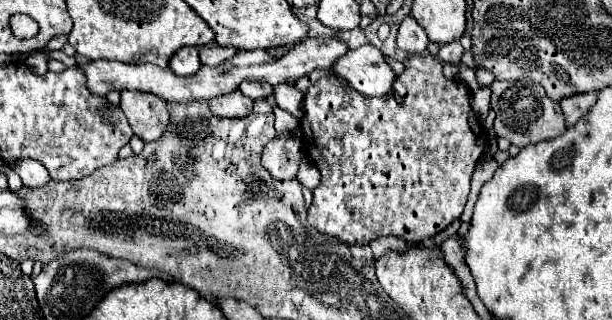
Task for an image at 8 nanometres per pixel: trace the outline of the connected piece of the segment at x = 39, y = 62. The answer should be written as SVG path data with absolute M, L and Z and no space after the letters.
M43 52L27 58L27 66L29 66L35 74L45 74L45 72L49 70L49 68L47 68L47 62L49 62L49 56L43 54Z

